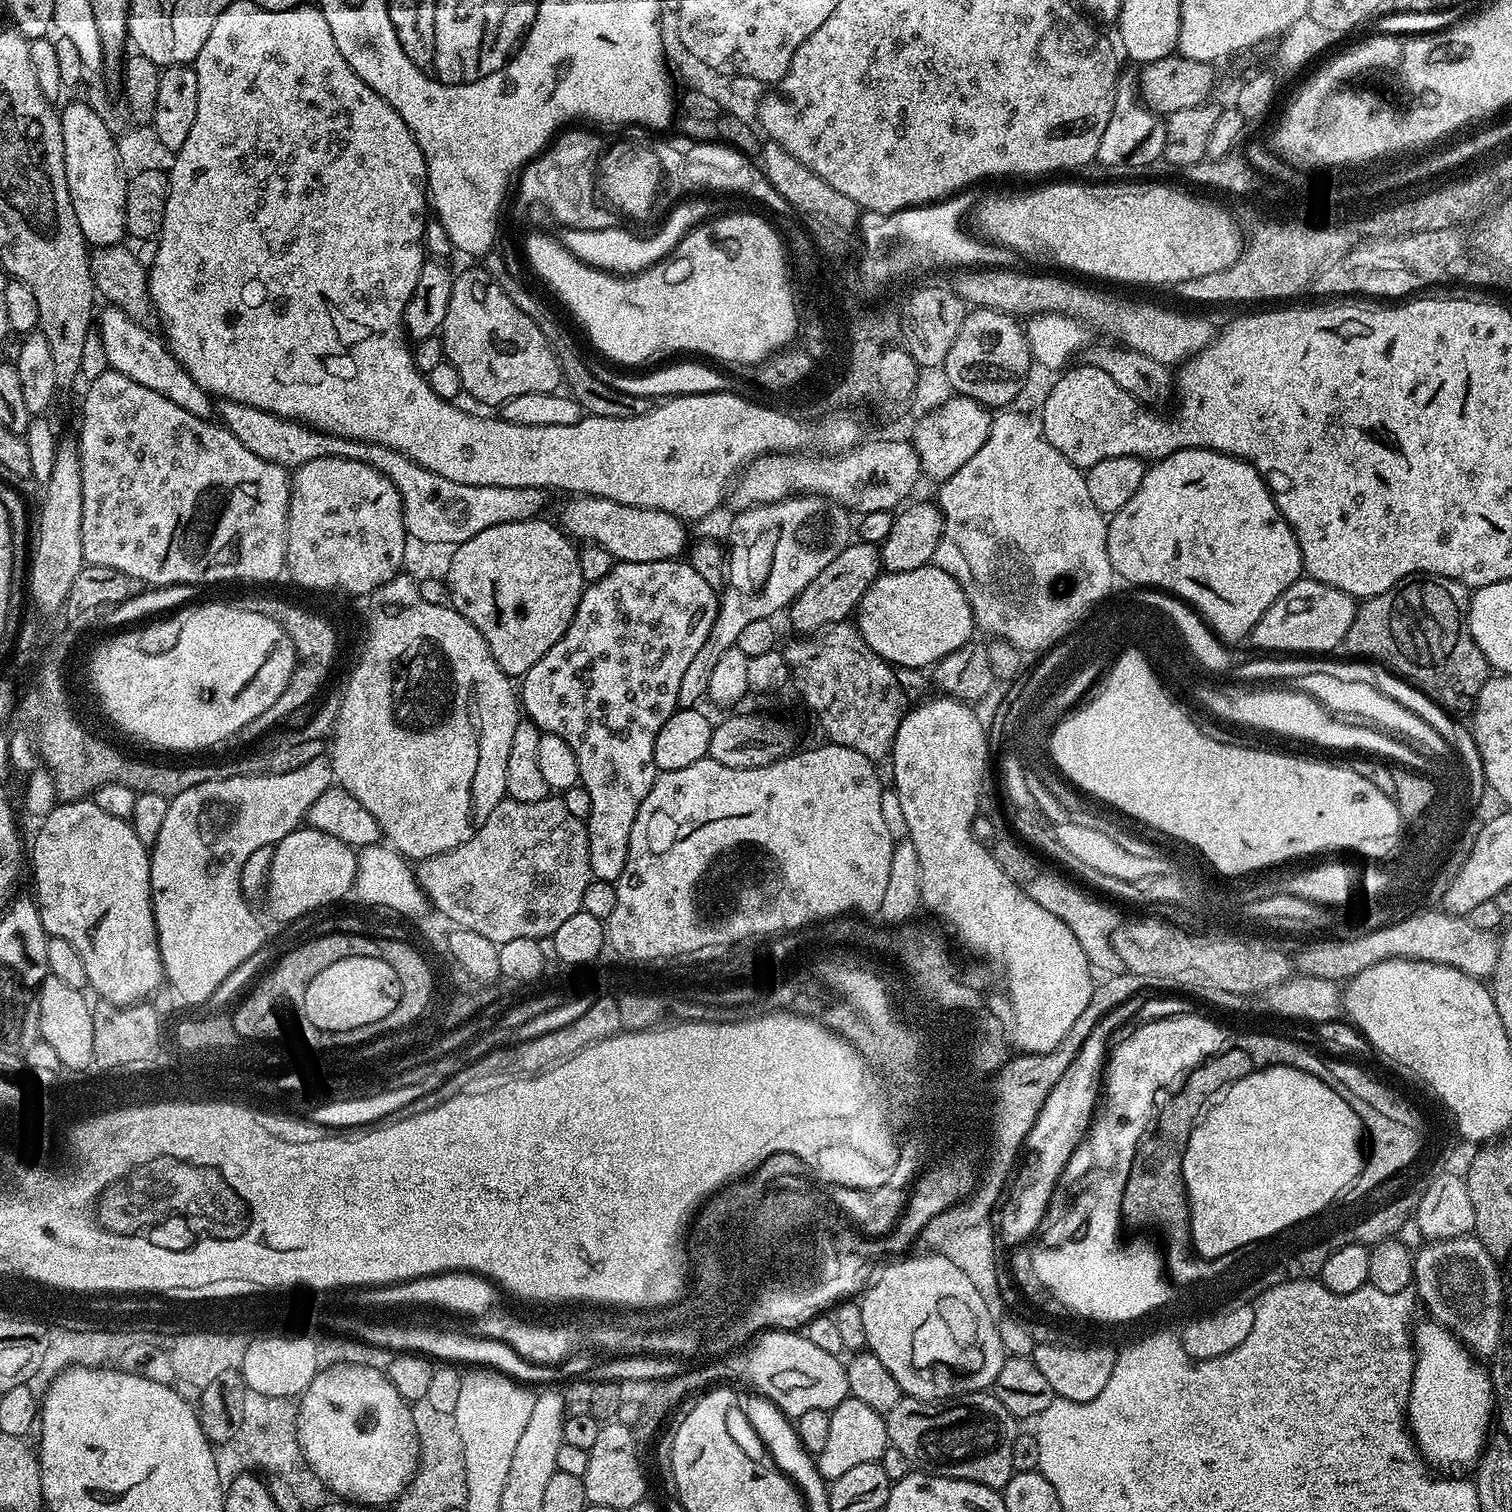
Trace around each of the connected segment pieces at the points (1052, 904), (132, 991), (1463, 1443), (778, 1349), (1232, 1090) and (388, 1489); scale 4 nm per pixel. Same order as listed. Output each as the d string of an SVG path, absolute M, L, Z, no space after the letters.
M1044 870L1028 883L1026 891L1038 906L1050 910L1054 918L1060 918L1074 932L1074 938L1078 938L1078 946L1086 950L1086 958L1092 963L1093 969L1100 971L1101 968L1104 974L1115 973L1121 967L1121 962L1112 945L1112 934L1122 924L1122 920L1116 917L1114 909L1087 896L1083 892L1085 889L1080 888L1075 888L1070 881L1063 880L1060 876L1051 876L1048 870Z
M90 798L83 800L70 800L60 802L55 805L53 811L48 812L39 821L40 829L36 832L36 837L32 840L32 872L36 875L36 892L34 899L36 907L40 910L40 921L45 932L49 936L66 938L74 950L78 950L78 958L82 958L82 966L86 966L86 978L88 979L88 988L97 992L100 1000L108 1000L112 1004L139 1004L147 1001L148 996L156 987L160 980L165 979L164 963L160 957L160 944L156 940L156 923L154 922L154 910L152 909L152 891L150 890L150 855L149 845L144 844L134 834L131 823L122 818L114 818L114 814L106 814Z
M1431 1318L1415 1325L1414 1347L1416 1365L1406 1413L1412 1439L1433 1469L1471 1469L1480 1459L1494 1424L1494 1389L1489 1369L1480 1365L1483 1363L1449 1328Z
M761 1331L751 1341L750 1347L752 1347L752 1361L748 1363L746 1376L752 1379L752 1384L756 1387L753 1389L767 1400L774 1401L785 1416L795 1418L806 1414L806 1410L828 1412L848 1399L850 1393L845 1361L840 1356L826 1354L826 1350L814 1346L814 1342L810 1342L799 1331Z
M1286 1065L1253 1070L1250 1075L1242 1077L1226 1089L1223 1095L1205 1111L1200 1123L1190 1134L1190 1142L1182 1158L1182 1174L1184 1175L1184 1188L1188 1192L1192 1241L1205 1255L1215 1255L1233 1249L1235 1245L1242 1245L1245 1240L1276 1231L1289 1221L1316 1211L1316 1208L1327 1209L1332 1200L1351 1185L1353 1173L1356 1173L1358 1164L1358 1160L1336 1160L1336 1096L1333 1096L1323 1084L1317 1083L1314 1074Z
M336 1364L332 1367L321 1367L312 1381L308 1383L307 1388L299 1393L298 1405L297 1434L305 1462L312 1467L314 1474L318 1474L318 1478L322 1478L322 1482L337 1497L351 1500L357 1504L388 1506L397 1501L401 1494L407 1490L408 1484L415 1477L416 1467L419 1464L419 1442L416 1437L414 1418L412 1417L409 1401L404 1400L402 1394L398 1394L398 1390L394 1390L392 1383L382 1373L366 1365Z

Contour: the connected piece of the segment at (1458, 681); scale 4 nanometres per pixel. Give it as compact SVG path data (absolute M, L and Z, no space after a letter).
M1427 574L1408 576L1390 590L1367 597L1357 607L1354 622L1350 622L1350 630L1346 630L1343 651L1348 651L1345 653L1349 657L1382 664L1397 676L1403 676L1449 714L1471 713L1482 686L1489 678L1490 669L1468 629L1469 599L1469 589L1456 580Z

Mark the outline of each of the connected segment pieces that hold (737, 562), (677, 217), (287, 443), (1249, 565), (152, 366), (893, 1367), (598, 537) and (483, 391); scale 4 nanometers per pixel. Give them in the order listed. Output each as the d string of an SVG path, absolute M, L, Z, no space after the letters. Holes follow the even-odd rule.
M797 494L773 504L748 506L740 511L744 512L738 513L732 524L733 548L732 552L730 548L730 563L726 568L727 583L732 585L719 597L720 609L706 642L702 642L702 650L694 654L686 674L682 674L682 686L678 686L681 708L695 708L701 703L700 699L703 701L707 697L710 678L714 678L722 654L736 647L738 634L750 622L775 617L775 612L783 613L854 540L854 520L851 520L849 509L824 496ZM744 548L748 552L769 548L772 553L768 556L768 568L756 572L756 560L744 556Z
M699 196L685 200L683 207L678 207L677 211L673 213L672 220L669 221L668 225L665 225L664 232L658 234L656 238L642 239L640 236L621 228L601 226L599 228L564 228L560 230L561 234L558 234L558 239L564 248L570 250L584 264L616 275L636 275L638 272L644 271L645 268L652 267L667 255L671 255L682 237L697 225L717 214L730 212L734 206L731 200L733 199L728 196L707 198Z
M220 400L218 404L218 418L225 428L230 430L258 458L266 458L266 462L274 462L278 466L295 470L301 468L306 462L314 462L316 458L346 458L366 462L374 466L398 490L402 498L402 510L404 511L404 531L409 537L421 540L424 546L455 546L474 538L474 534L482 534L482 530L490 530L490 526L509 524L510 522L522 522L541 515L540 512L548 504L549 493L542 488L499 488L498 486L466 486L462 482L450 482L450 478L442 478L430 470L426 470L420 464L413 462L410 457L403 456L398 450L390 450L381 444L367 444L361 440L347 440L341 436L335 436L329 432L319 432L317 428L309 428L299 420L287 420L284 416L276 416L273 412L258 410L254 406L246 406L242 402L233 400Z
M1183 448L1174 454L1170 454L1164 460L1157 460L1145 471L1142 478L1142 486L1130 497L1130 502L1122 506L1122 510L1111 513L1108 520L1108 553L1112 563L1112 571L1117 577L1129 580L1132 586L1147 586L1149 589L1163 590L1180 600L1187 602L1199 615L1204 623L1221 641L1240 640L1251 633L1252 628L1274 606L1274 602L1296 580L1301 579L1304 572L1302 562L1302 550L1298 546L1298 538L1292 533L1292 527L1286 522L1286 518L1278 510L1278 506L1272 497L1272 491L1264 481L1260 471L1245 460L1239 460L1236 456L1227 456L1221 452L1215 452L1209 448Z
M111 306L102 308L98 312L98 332L100 328L100 344L108 359L107 367L118 374L126 374L126 378L138 382L138 386L154 390L154 394L162 394L162 398L170 398L174 406L182 406L182 410L190 410L190 414L211 419L216 410L211 395L200 388L194 378L190 378L188 371L174 358L167 343L157 333L156 337L148 332L152 330L145 325L134 322L122 310Z
M933 1254L912 1255L893 1259L896 1261L881 1270L880 1277L865 1290L864 1297L859 1297L867 1351L873 1352L878 1362L894 1374L894 1382L898 1382L905 1396L939 1402L991 1389L1006 1359L994 1315L966 1274L948 1258Z
M576 494L565 500L568 501L560 508L559 527L573 541L604 548L612 555L613 561L662 562L679 557L689 547L685 521L674 514L649 508L631 508L601 496Z
M483 267L455 273L450 306L438 335L444 343L445 361L458 370L461 389L484 404L503 406L518 394L554 392L561 387L560 362L552 345Z

